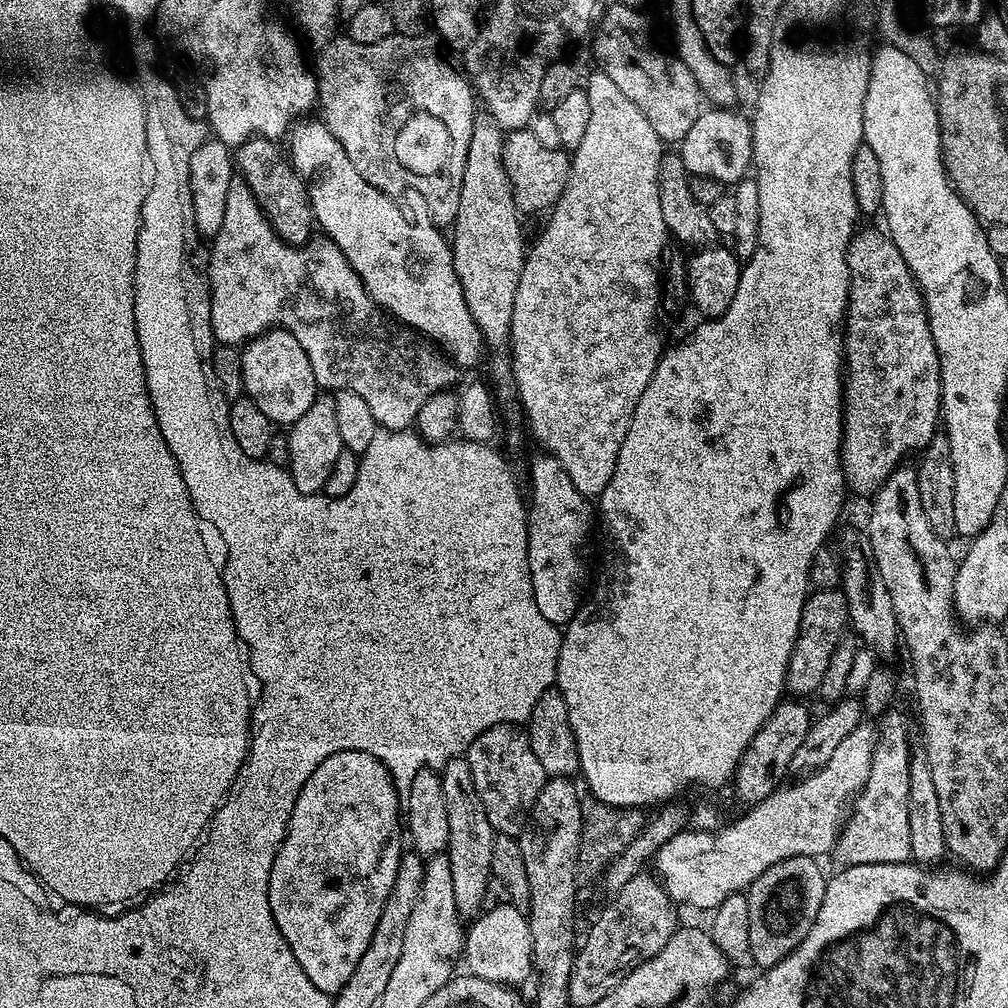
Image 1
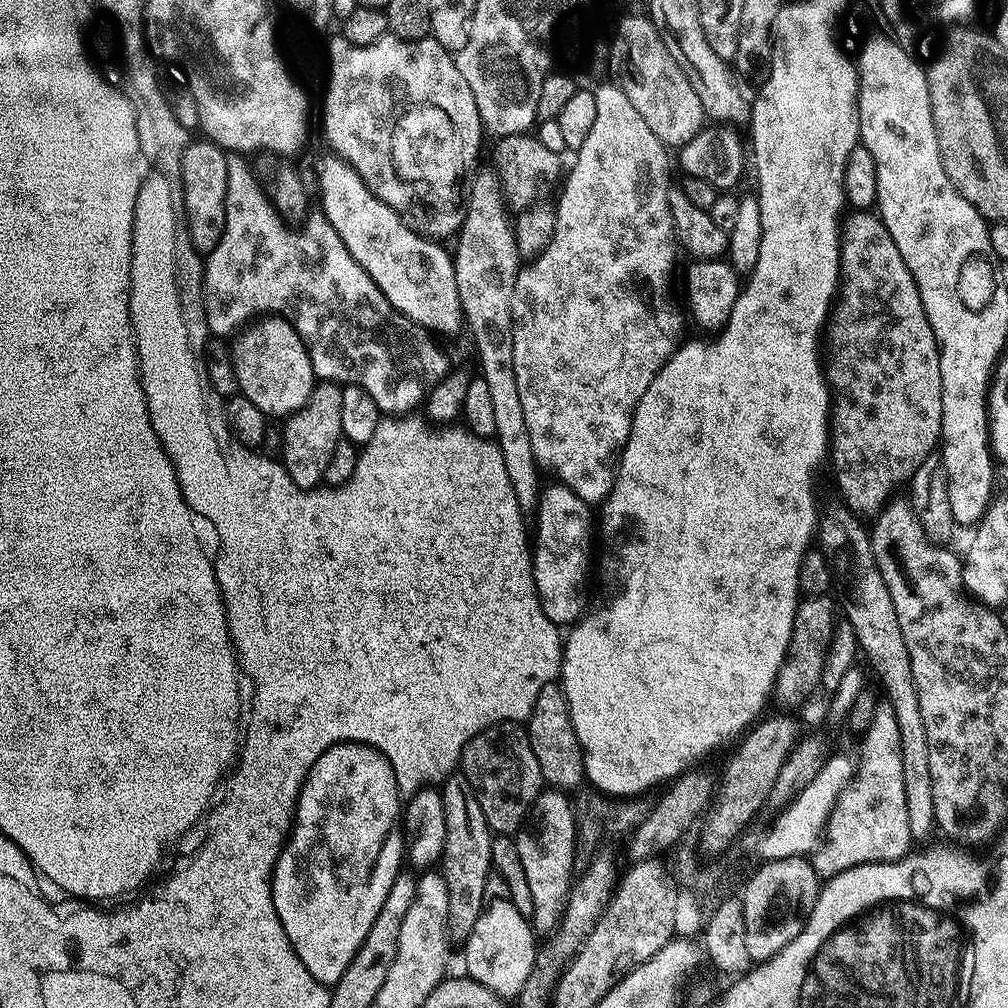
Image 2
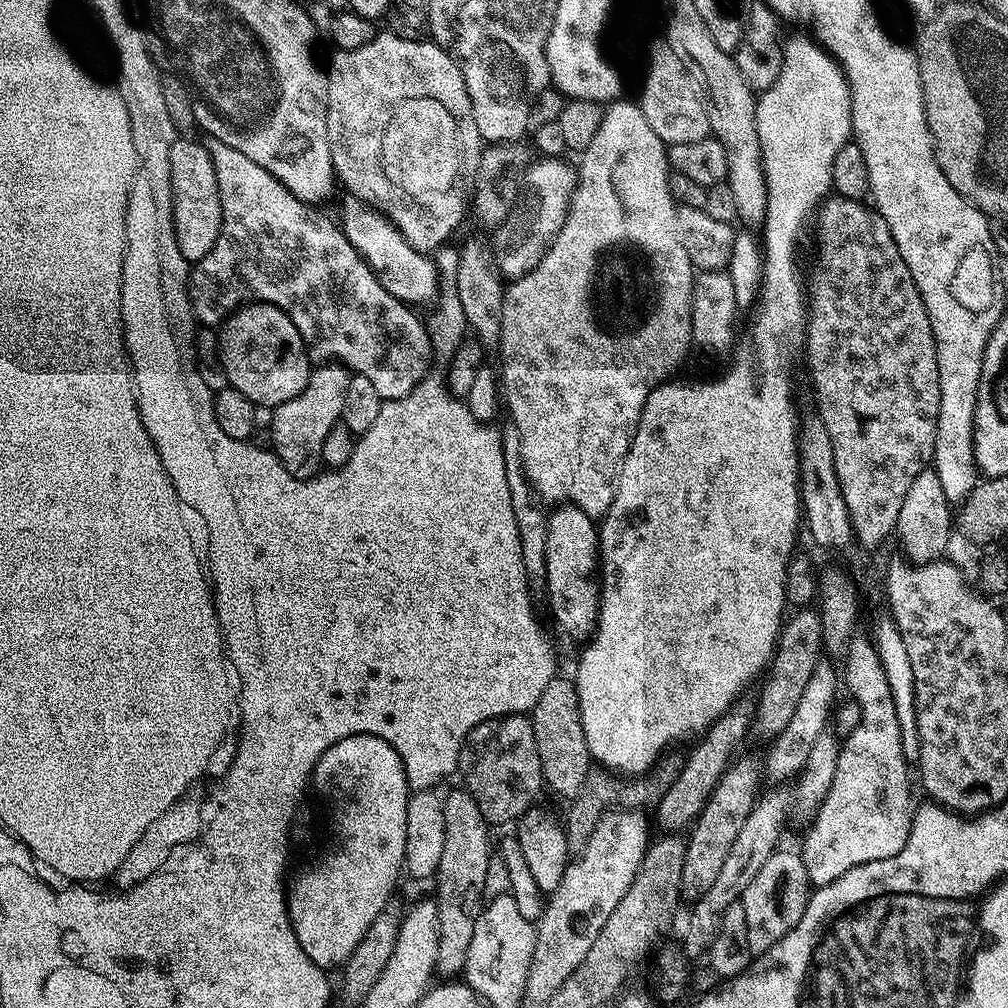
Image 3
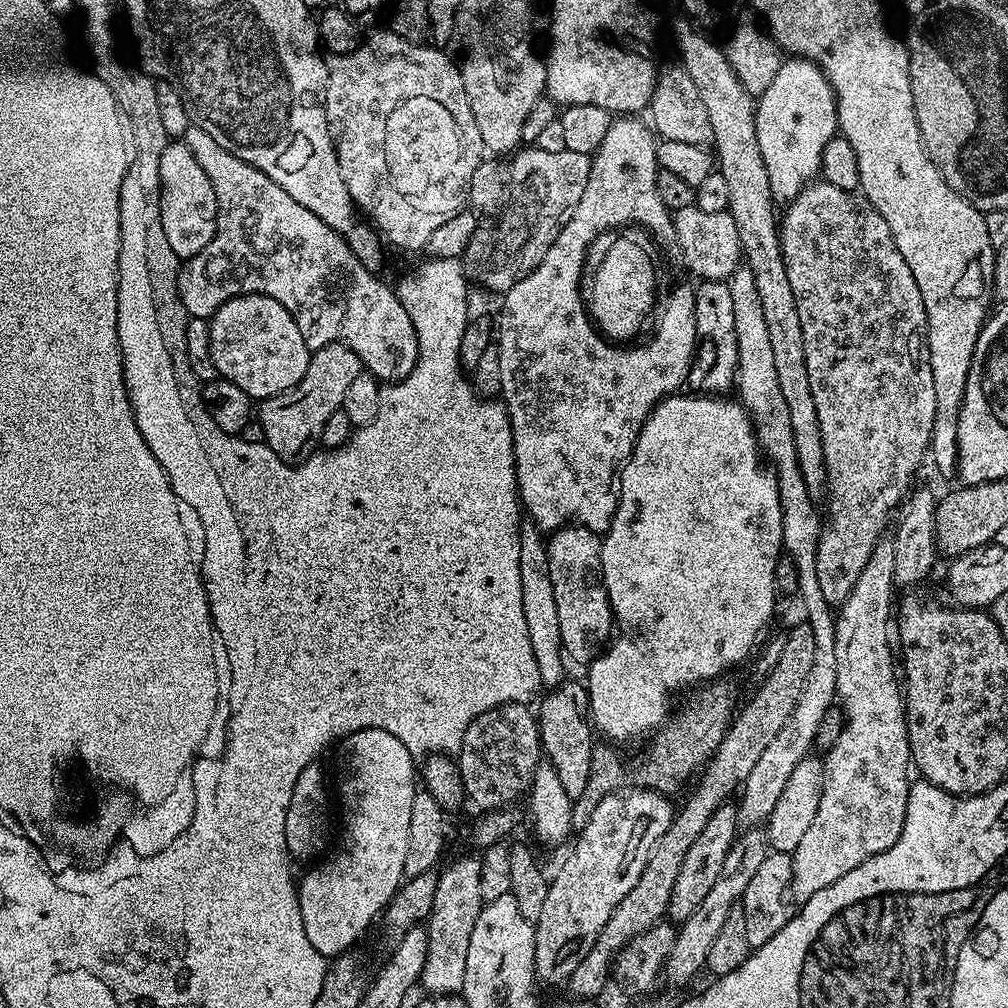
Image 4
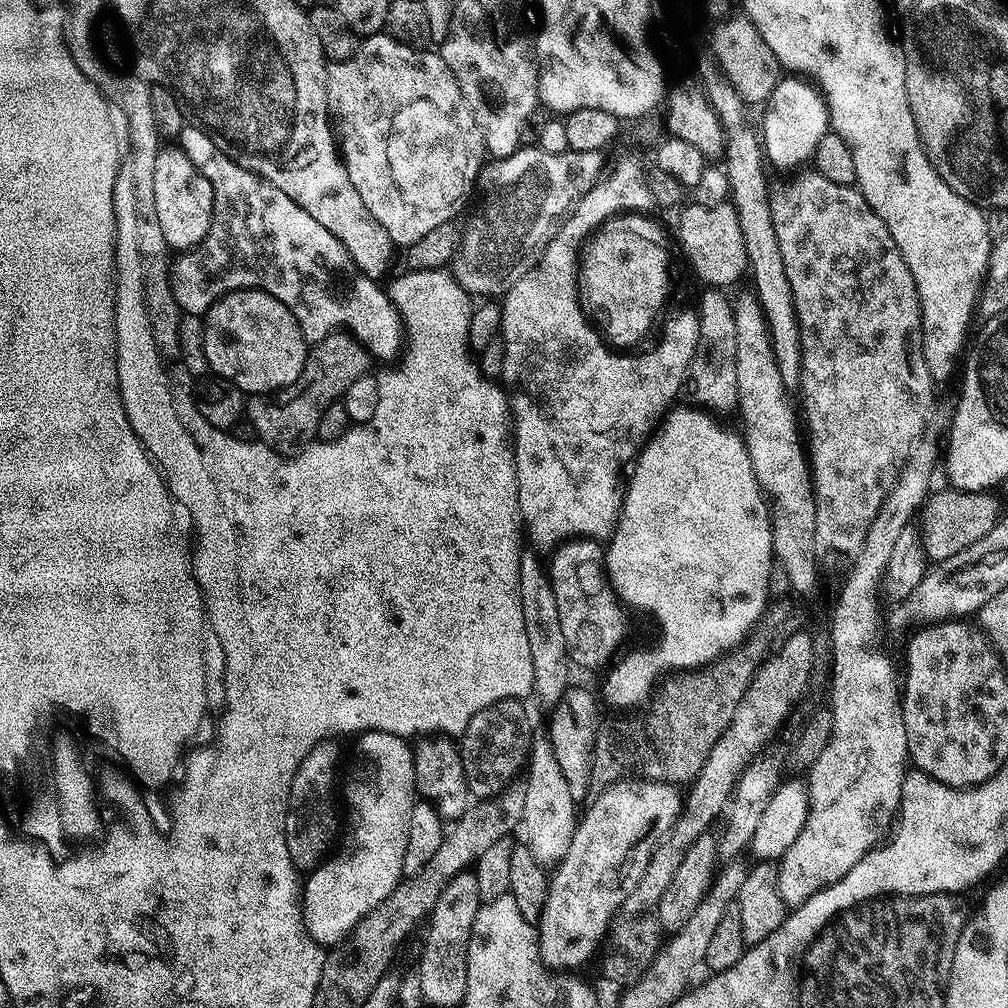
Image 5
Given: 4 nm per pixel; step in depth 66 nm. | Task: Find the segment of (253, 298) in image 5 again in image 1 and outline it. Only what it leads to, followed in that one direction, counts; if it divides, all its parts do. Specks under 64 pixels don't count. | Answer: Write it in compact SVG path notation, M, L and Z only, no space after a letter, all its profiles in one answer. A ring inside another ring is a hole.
M269 328L261 336L256 336L243 345L240 352L240 365L242 366L242 382L244 383L244 396L270 418L273 425L291 426L298 422L298 418L310 410L311 404L316 400L318 389L314 370L310 366L310 358L306 358L306 350L302 350L294 334L290 334L285 328Z

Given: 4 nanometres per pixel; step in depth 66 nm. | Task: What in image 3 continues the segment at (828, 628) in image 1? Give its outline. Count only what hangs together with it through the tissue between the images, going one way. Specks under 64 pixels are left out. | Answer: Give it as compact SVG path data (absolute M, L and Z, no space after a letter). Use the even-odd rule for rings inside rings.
M804 606L793 612L796 613L793 616L791 613L783 621L771 665L763 677L764 688L759 689L754 728L756 732L758 730L762 735L768 736L767 738L777 736L786 726L786 722L794 718L794 710L802 698L802 690L806 690L806 684L814 674L814 666L821 660L822 653L825 651L819 611Z

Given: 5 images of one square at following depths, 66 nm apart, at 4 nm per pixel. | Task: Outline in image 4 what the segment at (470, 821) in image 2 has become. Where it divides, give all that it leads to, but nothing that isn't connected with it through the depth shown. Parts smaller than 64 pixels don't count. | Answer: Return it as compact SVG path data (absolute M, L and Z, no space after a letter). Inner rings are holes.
M474 855L460 856L445 872L439 873L440 881L434 890L434 906L426 921L428 946L426 966L422 968L419 983L424 984L425 993L432 996L454 996L464 991L466 978L466 954L470 951L470 933L474 922L484 909L482 898L482 874L480 861Z

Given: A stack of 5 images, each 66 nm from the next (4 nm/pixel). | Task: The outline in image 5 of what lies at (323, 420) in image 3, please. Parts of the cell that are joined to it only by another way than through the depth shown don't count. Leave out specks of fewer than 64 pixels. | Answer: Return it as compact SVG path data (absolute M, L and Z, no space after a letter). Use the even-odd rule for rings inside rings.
M344 330L332 332L317 344L311 345L302 372L294 383L273 394L257 393L245 401L244 416L252 422L257 439L282 454L313 439L318 418L322 418L322 410L339 401L354 378L369 375L368 360L368 349Z

